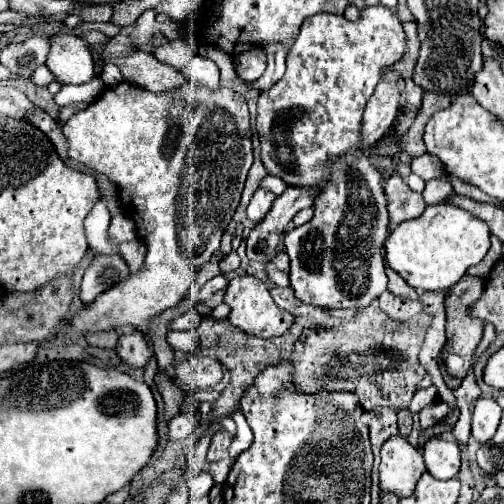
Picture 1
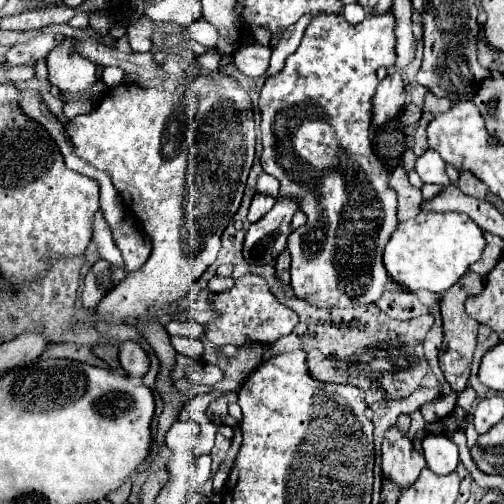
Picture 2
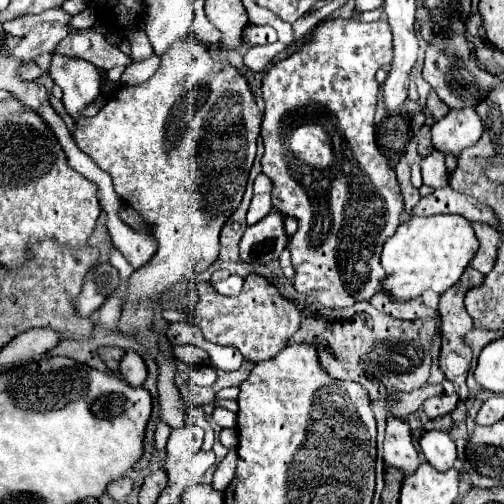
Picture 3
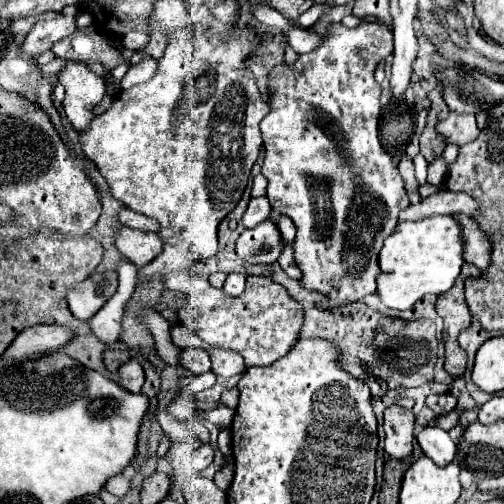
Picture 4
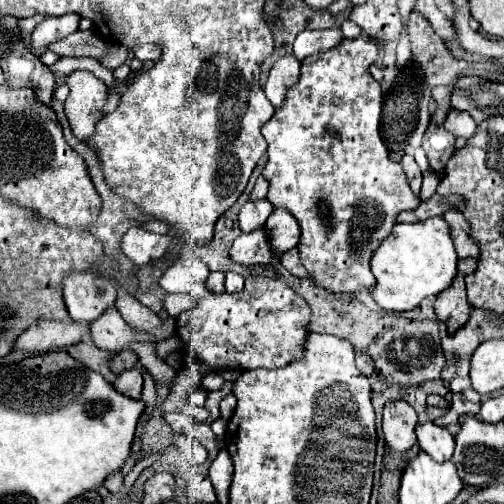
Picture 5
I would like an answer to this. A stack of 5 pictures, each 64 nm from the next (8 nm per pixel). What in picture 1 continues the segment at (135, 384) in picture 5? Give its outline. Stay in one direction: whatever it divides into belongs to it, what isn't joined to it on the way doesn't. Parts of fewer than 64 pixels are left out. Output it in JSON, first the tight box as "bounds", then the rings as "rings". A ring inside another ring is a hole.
{"bounds":[116,332,152,370],"rings":[[[134,332],[130,336],[120,336],[116,352],[124,364],[128,364],[136,370],[142,370],[148,364],[148,360],[152,358],[152,348],[148,346],[142,332]]]}

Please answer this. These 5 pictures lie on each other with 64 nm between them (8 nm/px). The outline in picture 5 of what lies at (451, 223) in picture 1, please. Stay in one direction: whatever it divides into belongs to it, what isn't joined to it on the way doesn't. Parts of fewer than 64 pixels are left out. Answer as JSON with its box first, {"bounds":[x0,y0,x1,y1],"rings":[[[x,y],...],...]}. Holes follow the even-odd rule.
{"bounds":[370,216,458,312],"rings":[[[434,216],[416,224],[396,224],[392,234],[372,254],[370,266],[372,274],[376,276],[376,286],[370,288],[370,296],[386,312],[414,310],[426,296],[434,296],[450,286],[452,278],[456,276],[456,262],[458,256],[448,234],[448,224],[442,220],[442,216]]]}

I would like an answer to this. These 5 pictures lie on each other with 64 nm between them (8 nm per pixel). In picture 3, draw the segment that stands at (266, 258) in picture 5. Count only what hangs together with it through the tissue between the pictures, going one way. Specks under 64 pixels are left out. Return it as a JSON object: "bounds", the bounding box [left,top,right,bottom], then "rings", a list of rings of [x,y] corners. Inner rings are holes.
{"bounds":[240,212,288,264],"rings":[[[270,212],[258,224],[248,226],[244,230],[240,238],[242,262],[268,264],[280,256],[280,252],[288,244],[288,236],[284,236],[282,220],[284,216],[280,216],[280,212]]]}

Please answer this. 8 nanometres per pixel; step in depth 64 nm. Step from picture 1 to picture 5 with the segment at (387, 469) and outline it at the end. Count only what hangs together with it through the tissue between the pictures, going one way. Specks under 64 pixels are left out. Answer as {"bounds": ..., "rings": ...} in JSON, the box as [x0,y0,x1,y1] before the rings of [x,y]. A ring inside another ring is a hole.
{"bounds":[382,400,418,452],"rings":[[[406,400],[386,402],[384,420],[382,420],[386,444],[396,452],[412,448],[416,444],[416,434],[414,434],[416,422],[418,422],[416,412]]]}

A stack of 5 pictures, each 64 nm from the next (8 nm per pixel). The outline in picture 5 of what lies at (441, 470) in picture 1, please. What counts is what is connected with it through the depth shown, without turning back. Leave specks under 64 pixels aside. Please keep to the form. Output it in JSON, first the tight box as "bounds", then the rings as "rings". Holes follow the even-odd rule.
{"bounds":[416,422,454,462],"rings":[[[424,422],[416,426],[416,436],[420,448],[436,462],[450,460],[454,454],[454,436],[444,428],[436,426],[434,422]]]}

